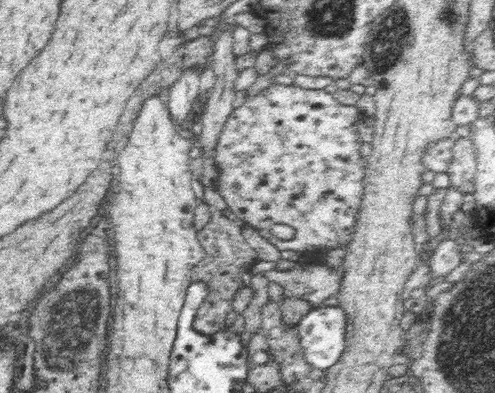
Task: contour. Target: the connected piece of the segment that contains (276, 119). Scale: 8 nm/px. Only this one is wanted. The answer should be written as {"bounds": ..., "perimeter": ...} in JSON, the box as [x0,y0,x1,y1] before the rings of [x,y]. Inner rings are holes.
{"bounds":[213,83,368,262],"perimeter":[[[274,83],[255,97],[248,98],[240,107],[234,108],[234,111],[228,116],[213,152],[213,161],[215,163],[214,187],[227,203],[227,208],[234,215],[237,215],[239,223],[258,229],[260,235],[275,245],[280,252],[300,251],[303,253],[304,259],[309,262],[324,262],[323,257],[328,251],[342,245],[348,245],[352,241],[352,235],[355,233],[355,223],[365,186],[365,167],[368,163],[367,158],[362,157],[360,154],[360,146],[363,142],[360,135],[358,135],[358,128],[356,127],[358,121],[361,120],[360,117],[362,117],[362,113],[355,105],[342,104],[325,90],[303,89],[296,85],[284,86]],[[278,223],[290,225],[296,232],[294,238],[290,239],[290,241],[274,238],[271,229],[273,225],[278,225]]]}

